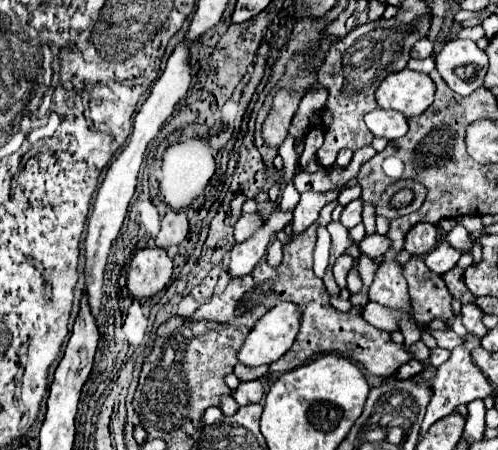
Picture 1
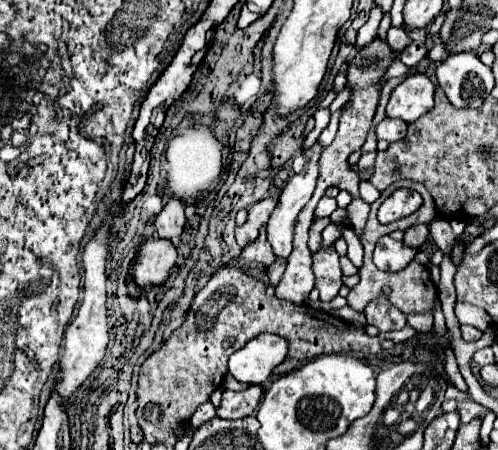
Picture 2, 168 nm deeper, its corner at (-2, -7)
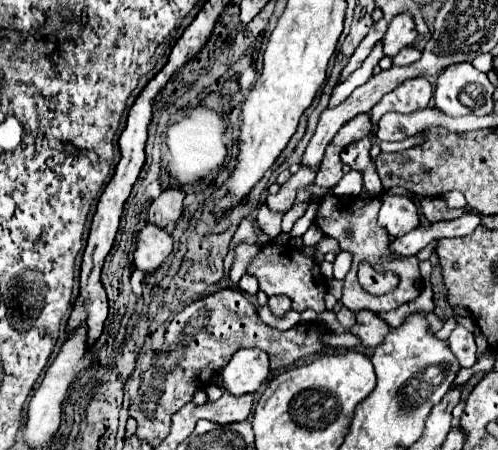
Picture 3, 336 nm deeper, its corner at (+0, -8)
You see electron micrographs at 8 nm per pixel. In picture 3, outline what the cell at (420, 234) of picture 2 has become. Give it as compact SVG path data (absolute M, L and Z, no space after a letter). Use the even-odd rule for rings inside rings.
M381 194L379 226L389 232L389 236L403 236L419 226L419 210L409 196Z

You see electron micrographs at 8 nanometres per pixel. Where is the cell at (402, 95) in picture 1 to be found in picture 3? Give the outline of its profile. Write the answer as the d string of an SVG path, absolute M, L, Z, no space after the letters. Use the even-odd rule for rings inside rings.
M427 78L405 80L401 86L397 86L379 100L379 104L371 110L371 122L373 126L377 126L379 118L387 112L411 114L415 110L421 110L429 106L431 96L433 96L433 86L429 84Z

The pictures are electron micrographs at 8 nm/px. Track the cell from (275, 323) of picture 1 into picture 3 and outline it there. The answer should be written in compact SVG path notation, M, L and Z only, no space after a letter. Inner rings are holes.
M257 348L239 350L219 372L223 388L233 396L253 394L269 376L269 356Z

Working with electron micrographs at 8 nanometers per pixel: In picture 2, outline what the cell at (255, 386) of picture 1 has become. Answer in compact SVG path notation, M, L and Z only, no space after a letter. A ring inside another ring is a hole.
M251 385L241 393L223 391L223 401L221 401L221 407L217 409L217 415L223 419L247 417L257 409L261 395L263 395L263 389L259 385Z

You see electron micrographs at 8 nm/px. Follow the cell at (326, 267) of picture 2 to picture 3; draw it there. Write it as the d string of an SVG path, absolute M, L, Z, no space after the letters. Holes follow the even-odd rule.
M269 242L269 244L261 246L259 254L253 258L253 264L249 264L249 268L245 272L257 278L259 290L263 290L267 296L283 294L283 296L291 298L291 310L295 310L295 312L303 312L307 308L311 308L315 312L325 310L323 296L327 292L327 284L325 284L325 278L321 276L317 260L313 260L311 256L305 256L297 248L289 248L289 244L285 246L279 242Z

